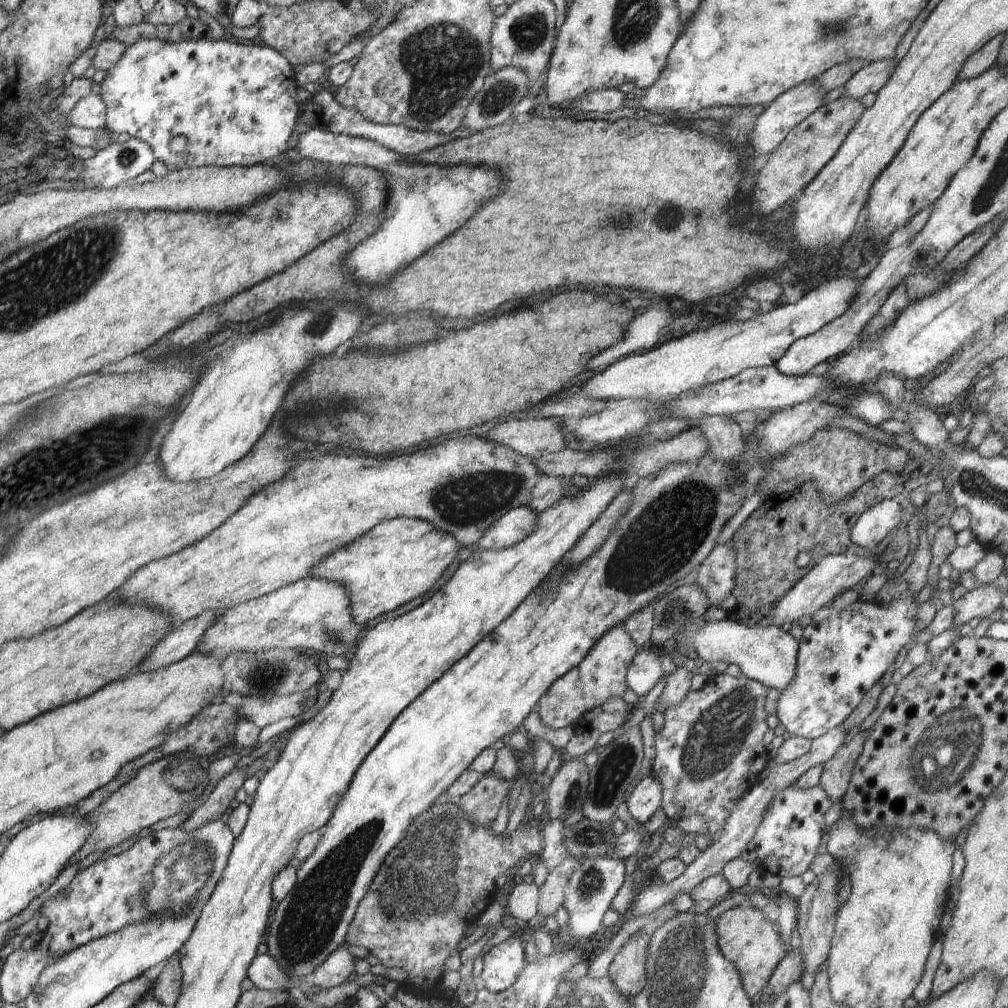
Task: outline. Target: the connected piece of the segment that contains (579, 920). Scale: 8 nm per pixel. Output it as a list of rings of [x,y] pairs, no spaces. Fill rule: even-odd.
[[[612,857],[583,858],[570,876],[566,888],[566,898],[563,905],[568,912],[569,920],[566,943],[589,945],[588,938],[595,939],[595,934],[601,928],[602,918],[610,903],[624,882],[626,868],[624,861]],[[586,939],[586,943],[585,943]]]

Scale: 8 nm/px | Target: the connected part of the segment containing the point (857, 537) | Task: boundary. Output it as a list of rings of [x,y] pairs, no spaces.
[[[887,499],[866,510],[851,531],[851,542],[874,550],[902,520],[899,499]]]

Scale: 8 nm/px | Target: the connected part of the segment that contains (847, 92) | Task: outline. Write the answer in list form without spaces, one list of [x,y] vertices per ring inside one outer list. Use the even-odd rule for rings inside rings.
[[[894,58],[870,63],[848,80],[844,86],[843,96],[859,100],[870,92],[876,94],[892,78],[896,66],[898,63],[895,62]]]

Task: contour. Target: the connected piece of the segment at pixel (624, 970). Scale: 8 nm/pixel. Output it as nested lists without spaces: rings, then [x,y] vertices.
[[[650,935],[630,936],[618,950],[609,969],[608,978],[622,996],[636,996],[646,984],[646,955]]]

